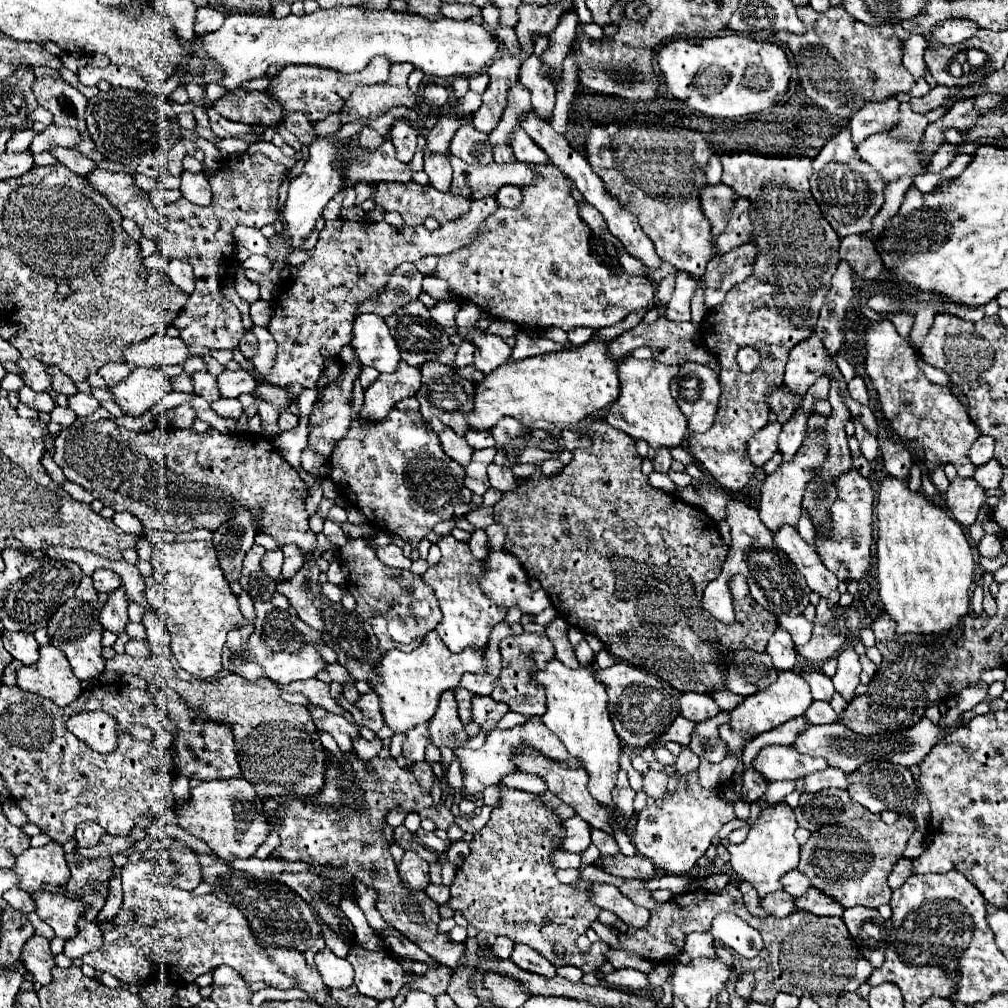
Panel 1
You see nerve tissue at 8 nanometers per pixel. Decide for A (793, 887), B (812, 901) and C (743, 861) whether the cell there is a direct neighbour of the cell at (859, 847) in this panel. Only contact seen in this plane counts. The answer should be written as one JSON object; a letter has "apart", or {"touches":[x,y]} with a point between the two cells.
{"A":{"touches":[806,876]},"B":{"touches":[830,895]},"C":{"touches":[799,856]}}

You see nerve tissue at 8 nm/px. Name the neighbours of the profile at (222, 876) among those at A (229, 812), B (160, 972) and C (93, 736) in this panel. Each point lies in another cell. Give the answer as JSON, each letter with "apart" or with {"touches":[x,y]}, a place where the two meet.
{"A":{"touches":[222,860]},"B":{"touches":[237,909]},"C":"apart"}

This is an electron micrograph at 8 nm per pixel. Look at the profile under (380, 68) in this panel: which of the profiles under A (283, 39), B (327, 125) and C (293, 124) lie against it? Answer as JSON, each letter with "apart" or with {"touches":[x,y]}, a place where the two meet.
{"A":{"touches":[338,69]},"B":{"touches":[328,115]},"C":{"touches":[303,113]}}

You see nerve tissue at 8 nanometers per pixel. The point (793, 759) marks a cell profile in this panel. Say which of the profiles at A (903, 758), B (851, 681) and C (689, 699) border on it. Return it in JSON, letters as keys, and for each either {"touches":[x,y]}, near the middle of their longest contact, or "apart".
{"A":{"touches":[811,755]},"B":"apart","C":"apart"}

